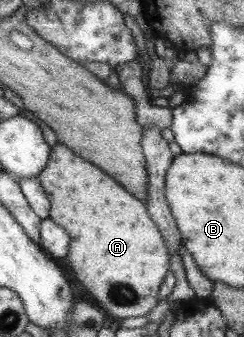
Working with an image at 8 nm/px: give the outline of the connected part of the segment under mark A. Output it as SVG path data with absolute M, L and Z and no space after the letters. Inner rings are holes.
M63 144L50 147L47 162L39 170L37 179L50 202L48 218L69 235L65 262L73 272L75 280L101 305L101 310L111 317L123 320L146 316L161 300L158 298L158 290L170 271L170 254L167 254L157 226L147 216L146 203L133 198L116 180L94 164L75 155L73 150Z

